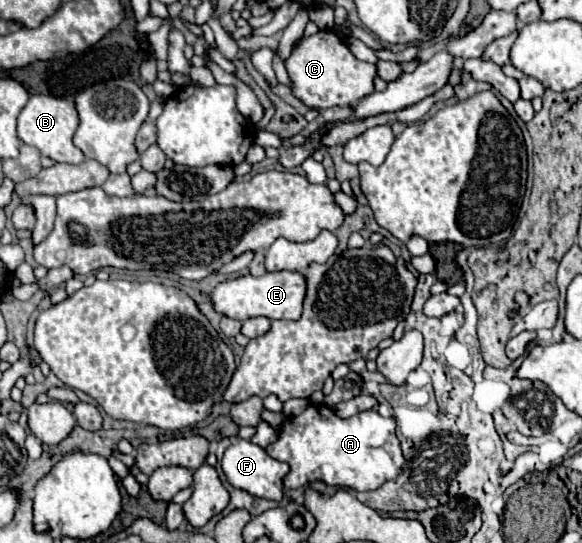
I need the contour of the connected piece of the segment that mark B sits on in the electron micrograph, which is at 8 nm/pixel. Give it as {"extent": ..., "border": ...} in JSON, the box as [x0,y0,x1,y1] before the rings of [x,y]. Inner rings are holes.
{"extent":[18,94,84,165],"border":[[[34,94],[28,105],[18,115],[18,137],[26,143],[36,147],[42,155],[58,161],[58,163],[72,163],[78,165],[84,161],[84,153],[72,143],[74,131],[78,129],[79,117],[74,107],[73,97],[52,97],[50,94]]]}

